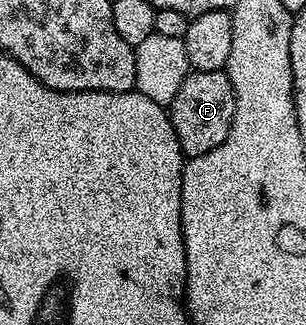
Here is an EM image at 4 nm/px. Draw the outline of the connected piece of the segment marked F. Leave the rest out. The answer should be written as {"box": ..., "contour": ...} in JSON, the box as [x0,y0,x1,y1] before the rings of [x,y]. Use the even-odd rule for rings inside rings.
{"box":[168,70,236,159],"contour":[[[191,70],[168,108],[172,129],[176,129],[176,137],[180,141],[183,156],[191,159],[216,149],[216,145],[220,145],[224,137],[228,137],[228,129],[232,129],[235,109],[236,101],[232,81],[228,81],[225,70]]]}

